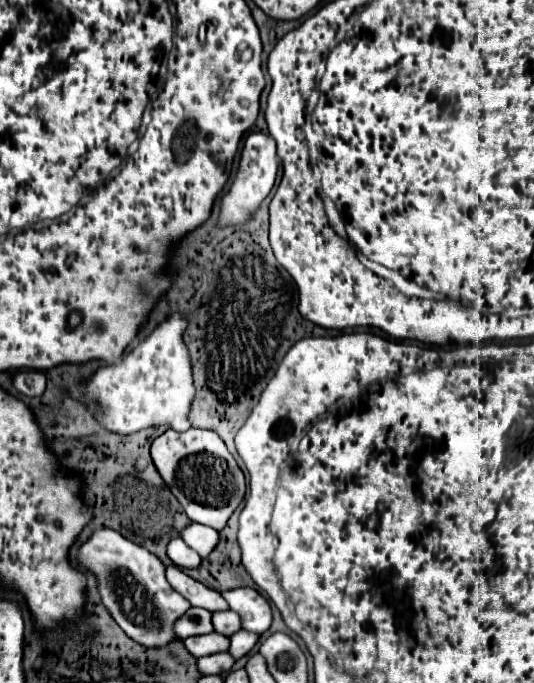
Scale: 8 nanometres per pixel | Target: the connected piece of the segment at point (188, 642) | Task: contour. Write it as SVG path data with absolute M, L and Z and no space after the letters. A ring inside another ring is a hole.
M208 633L208 635L198 635L198 637L188 637L184 639L184 645L188 653L194 657L204 657L220 651L228 651L228 637L220 633Z

